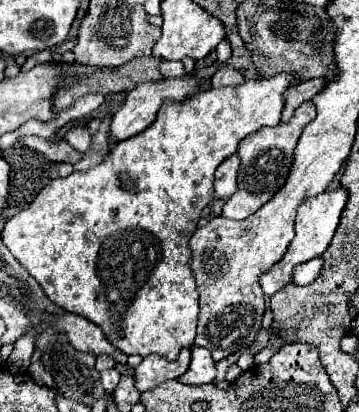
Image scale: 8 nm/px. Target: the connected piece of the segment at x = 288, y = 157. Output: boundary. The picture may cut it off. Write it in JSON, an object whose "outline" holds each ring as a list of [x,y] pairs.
{"outline":[[[314,78],[314,80],[300,82],[298,86],[292,86],[292,90],[288,90],[288,94],[286,94],[282,122],[272,126],[272,128],[260,128],[258,132],[254,132],[252,136],[244,138],[238,144],[238,150],[236,150],[236,154],[240,158],[238,190],[226,200],[226,204],[222,208],[224,218],[244,220],[244,218],[252,216],[260,206],[264,206],[282,188],[282,184],[288,176],[288,170],[292,166],[294,146],[296,146],[304,126],[316,118],[316,106],[312,102],[306,102],[306,100],[312,100],[318,92],[324,90],[324,86],[326,86],[326,78]]]}

